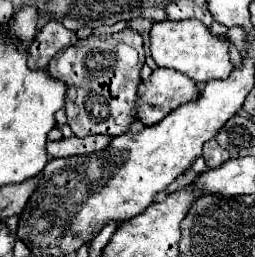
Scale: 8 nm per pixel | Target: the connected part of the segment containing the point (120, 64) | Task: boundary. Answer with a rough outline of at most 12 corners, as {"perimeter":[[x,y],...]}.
{"perimeter":[[89,36],[47,70],[75,136],[137,122],[143,40]]}

